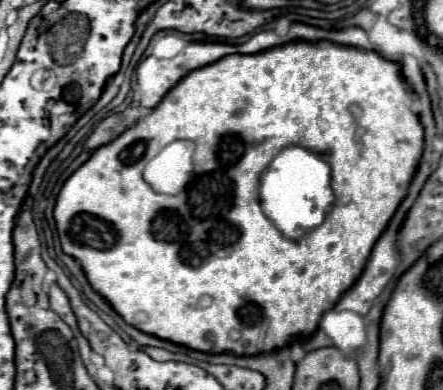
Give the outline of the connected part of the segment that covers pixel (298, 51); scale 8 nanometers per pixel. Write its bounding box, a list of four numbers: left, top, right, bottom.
[53,41,423,355]

